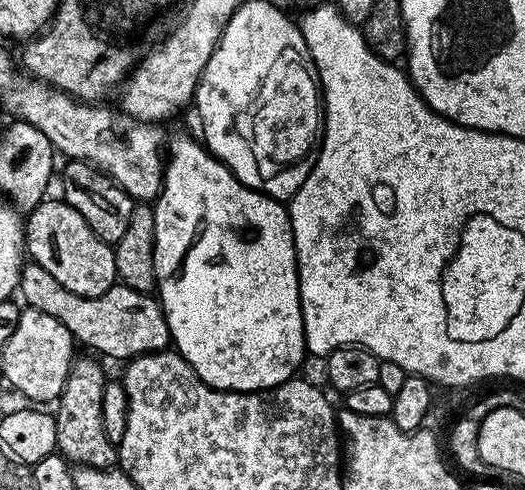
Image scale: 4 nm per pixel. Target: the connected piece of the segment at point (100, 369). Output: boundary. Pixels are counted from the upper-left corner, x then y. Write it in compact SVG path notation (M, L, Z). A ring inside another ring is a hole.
M96 357L80 358L73 358L72 371L54 407L56 451L72 465L106 470L117 466L118 447L106 437L106 429L102 429L102 393L106 382L104 367L100 364L103 362Z

